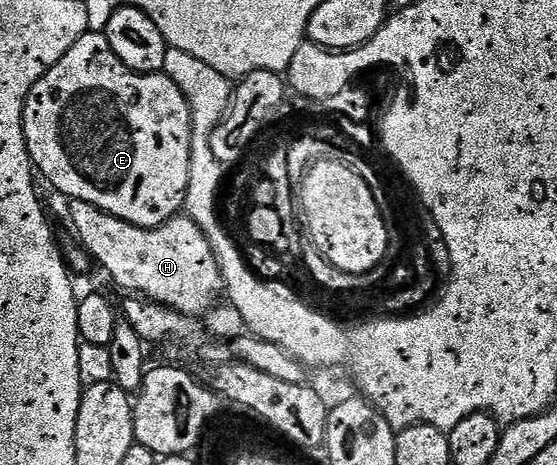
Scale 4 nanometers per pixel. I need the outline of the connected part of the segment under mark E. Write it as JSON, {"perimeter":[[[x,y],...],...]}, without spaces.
{"perimeter":[[[89,33],[83,35],[58,61],[58,65],[51,67],[35,85],[30,89],[28,100],[24,102],[24,136],[28,142],[28,156],[32,159],[32,166],[41,176],[48,178],[48,183],[56,191],[69,195],[69,200],[77,203],[89,203],[104,211],[108,215],[118,217],[135,227],[161,227],[171,219],[177,218],[185,206],[185,195],[190,181],[191,147],[192,147],[192,111],[186,96],[180,91],[179,86],[167,74],[141,75],[132,71],[110,49],[107,34]]]}

